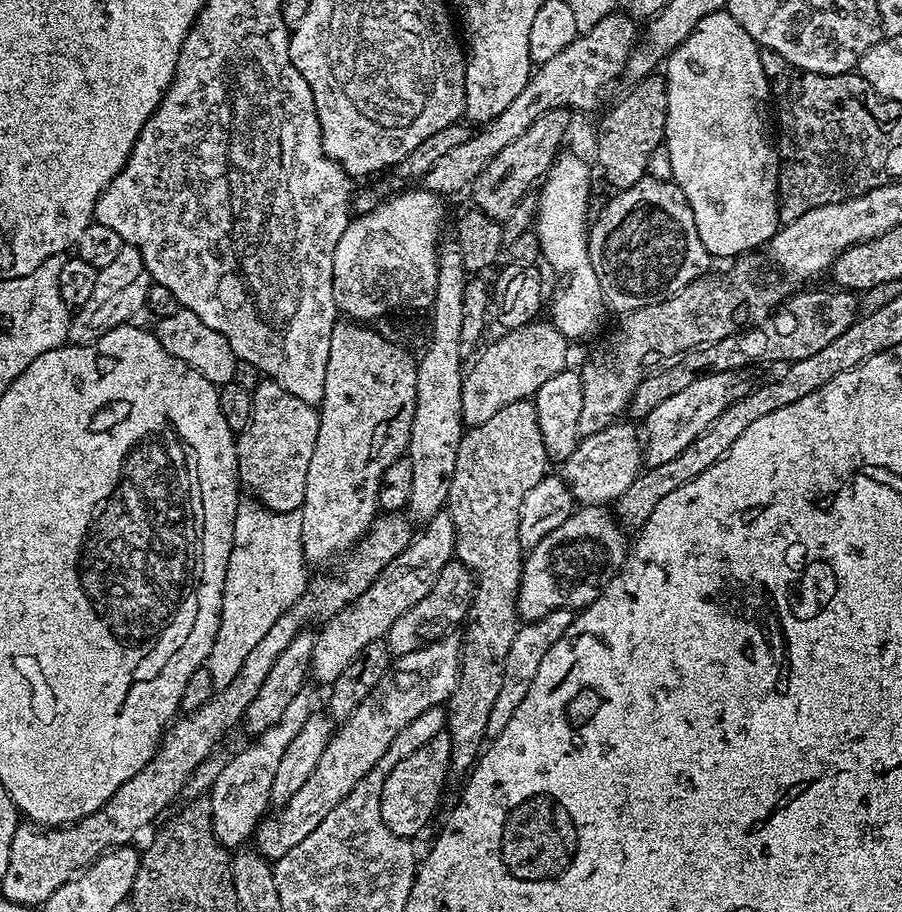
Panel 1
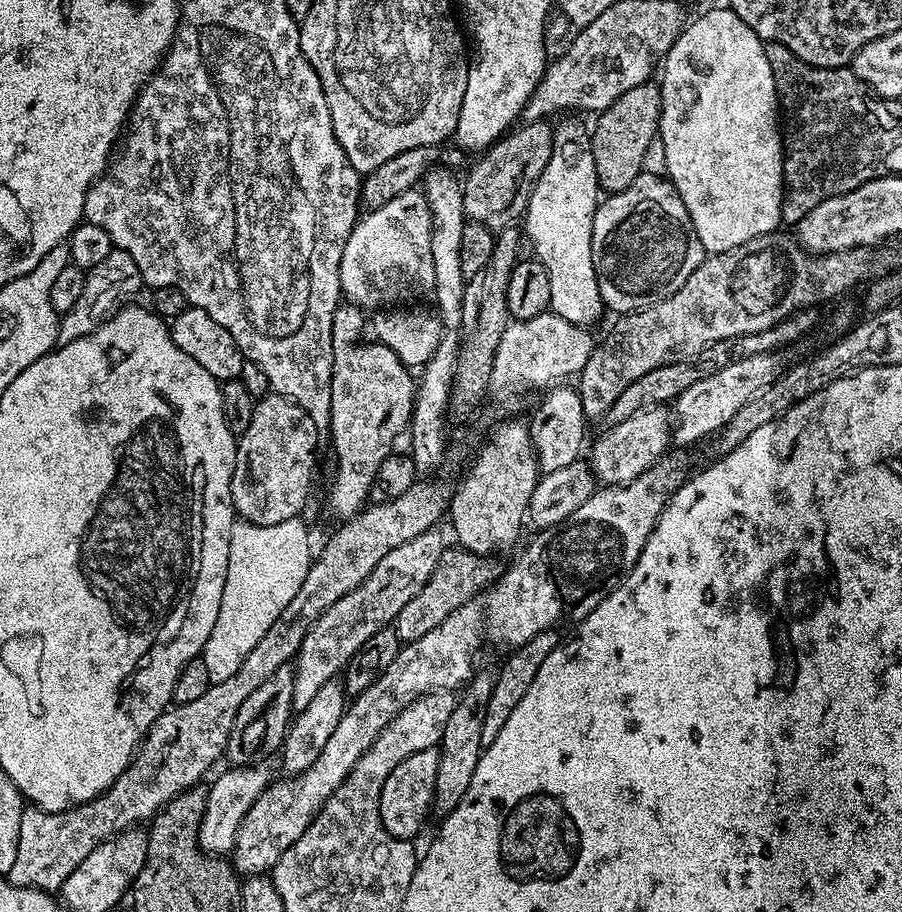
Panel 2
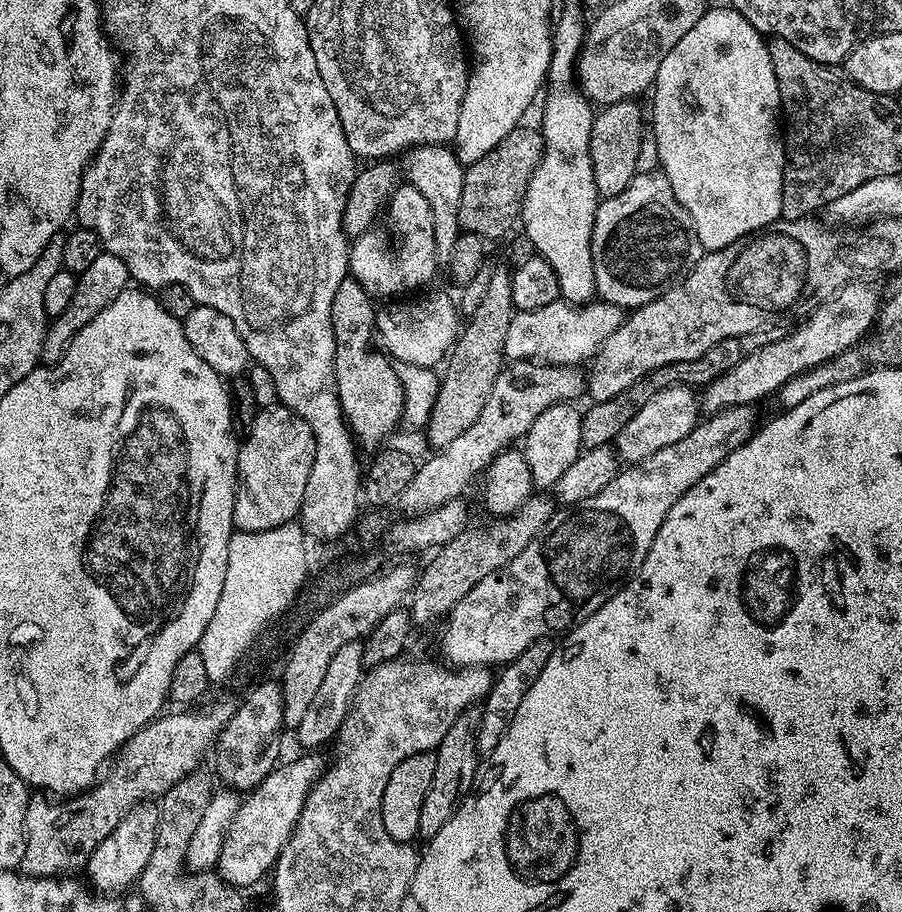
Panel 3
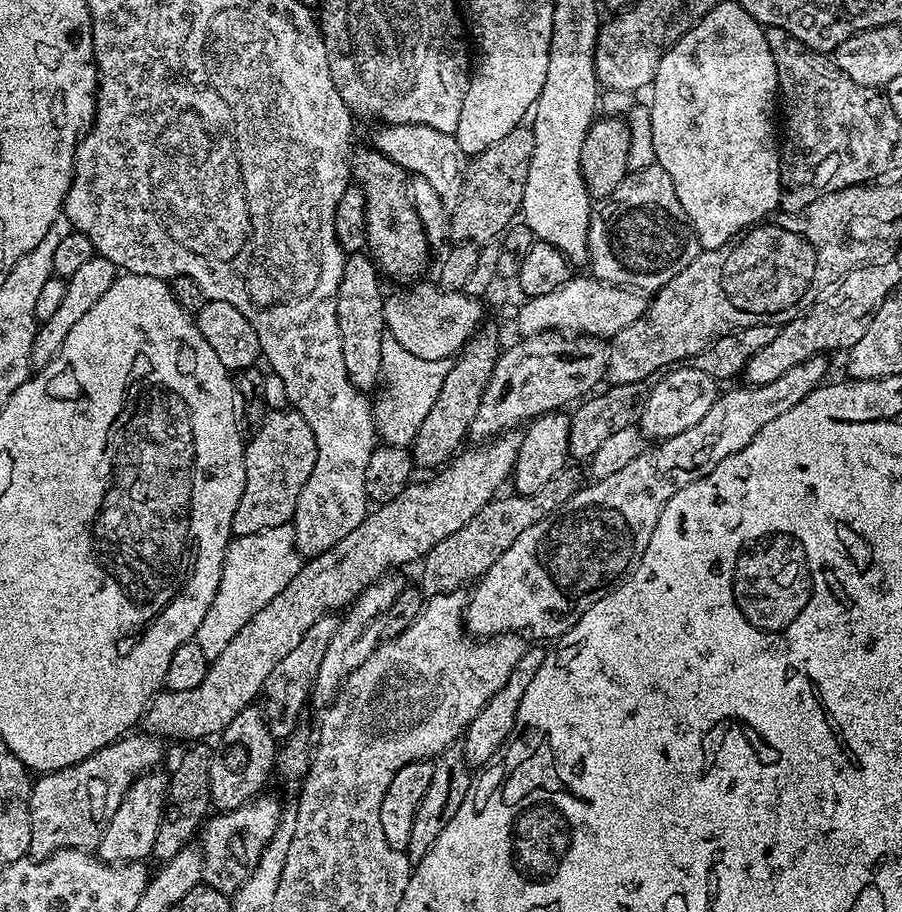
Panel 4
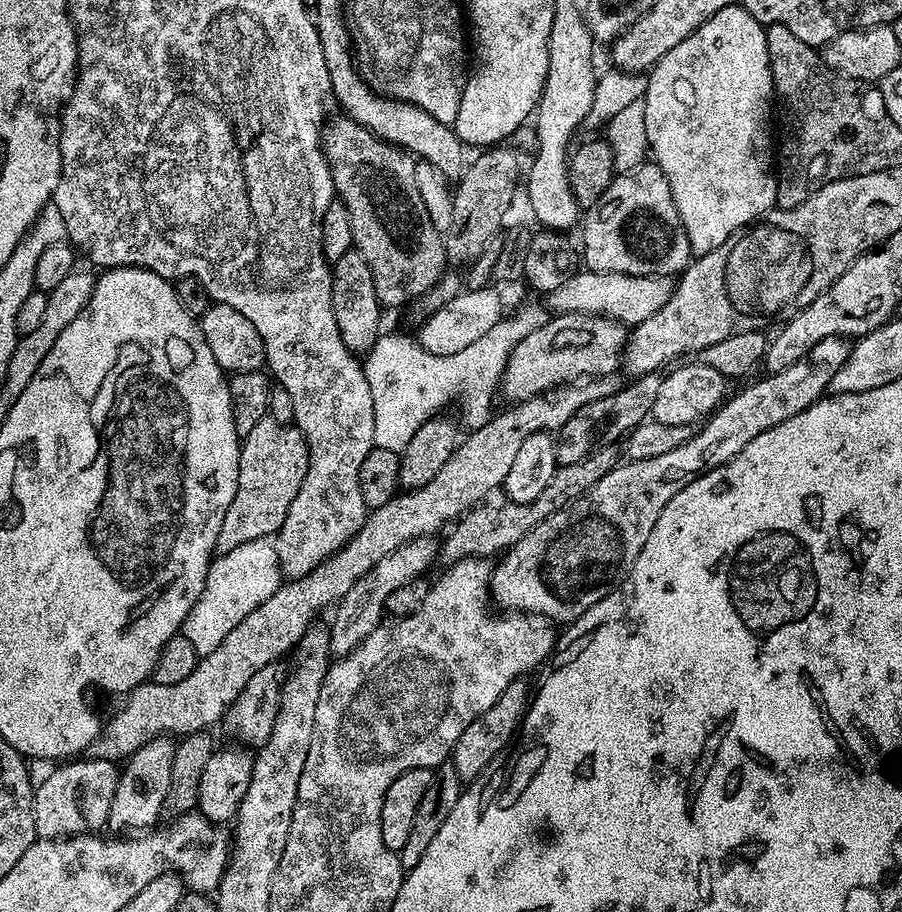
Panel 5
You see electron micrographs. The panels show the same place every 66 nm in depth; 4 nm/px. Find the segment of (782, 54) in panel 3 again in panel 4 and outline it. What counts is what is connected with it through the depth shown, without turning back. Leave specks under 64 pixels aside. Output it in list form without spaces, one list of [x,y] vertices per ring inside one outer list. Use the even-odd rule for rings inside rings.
[[[769,28],[766,31],[765,38],[766,42],[769,43],[770,52],[773,54],[773,64],[776,68],[778,78],[779,97],[783,100],[783,103],[785,100],[788,109],[801,110],[804,116],[799,120],[798,123],[790,124],[787,126],[787,138],[786,140],[785,138],[783,139],[783,142],[780,146],[781,200],[779,209],[783,213],[790,214],[796,213],[798,210],[805,209],[810,202],[817,201],[818,198],[824,196],[826,193],[834,193],[837,192],[838,189],[851,188],[856,184],[860,184],[860,178],[862,178],[862,174],[856,174],[856,172],[852,172],[852,170],[850,170],[850,166],[842,166],[842,164],[840,164],[840,160],[838,160],[838,158],[834,158],[834,156],[836,156],[834,148],[828,148],[828,136],[834,136],[832,132],[840,130],[840,126],[838,126],[838,124],[842,124],[842,122],[838,122],[838,120],[836,120],[836,104],[840,104],[838,100],[848,100],[848,92],[854,92],[854,88],[852,88],[853,80],[842,74],[842,72],[836,68],[835,63],[832,63],[825,55],[813,52],[811,48],[806,47],[802,42],[798,42],[798,38],[794,38],[790,34],[786,34],[786,30],[782,30],[781,28]]]

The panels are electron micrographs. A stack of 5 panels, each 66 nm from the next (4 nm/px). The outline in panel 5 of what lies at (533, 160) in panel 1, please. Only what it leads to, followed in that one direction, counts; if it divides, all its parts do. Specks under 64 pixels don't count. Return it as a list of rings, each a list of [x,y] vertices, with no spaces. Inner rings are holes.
[[[492,146],[476,161],[467,165],[466,171],[459,177],[452,193],[454,214],[450,214],[450,230],[442,233],[444,249],[453,265],[464,264],[467,260],[479,261],[489,251],[492,239],[501,235],[500,227],[504,224],[504,215],[516,196],[516,179],[521,179],[520,156],[512,148]],[[500,232],[500,233],[499,233]],[[497,235],[497,236],[496,236]],[[496,236],[496,237],[495,237]]]

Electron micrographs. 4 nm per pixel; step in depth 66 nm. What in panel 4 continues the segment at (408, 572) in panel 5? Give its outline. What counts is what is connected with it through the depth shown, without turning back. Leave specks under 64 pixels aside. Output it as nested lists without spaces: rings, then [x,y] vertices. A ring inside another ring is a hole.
[[[385,574],[370,586],[366,586],[339,617],[336,633],[330,638],[330,646],[326,646],[326,654],[322,654],[322,666],[318,666],[316,681],[310,686],[312,704],[316,710],[323,710],[331,704],[344,679],[358,666],[362,666],[362,662],[366,662],[366,658],[370,658],[370,654],[375,650],[377,641],[364,639],[371,628],[373,631],[377,627],[381,614],[390,607],[390,602],[394,602],[394,598],[398,598],[398,594],[406,587],[406,580],[396,575],[400,574]]]

